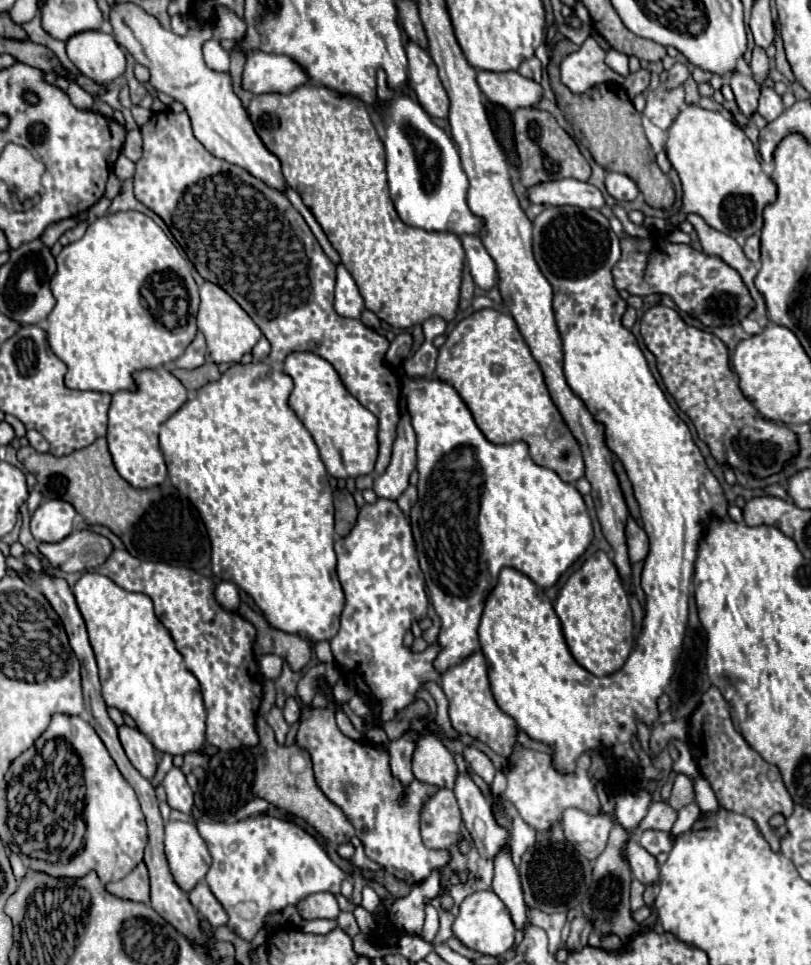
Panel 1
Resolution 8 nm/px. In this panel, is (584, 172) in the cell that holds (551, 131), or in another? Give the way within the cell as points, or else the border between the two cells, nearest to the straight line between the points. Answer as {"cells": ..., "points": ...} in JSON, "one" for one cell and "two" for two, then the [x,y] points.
{"cells":"one","points":[[564,156]]}

